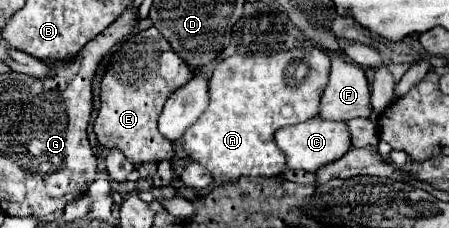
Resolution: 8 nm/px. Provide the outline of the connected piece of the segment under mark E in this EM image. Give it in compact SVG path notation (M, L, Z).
M149 27L121 43L119 49L111 55L107 71L101 79L101 105L93 123L97 141L103 147L119 147L133 165L173 159L175 147L159 133L157 119L167 97L181 85L185 85L191 77L193 71L189 69L189 65L179 59L167 39L155 27Z

